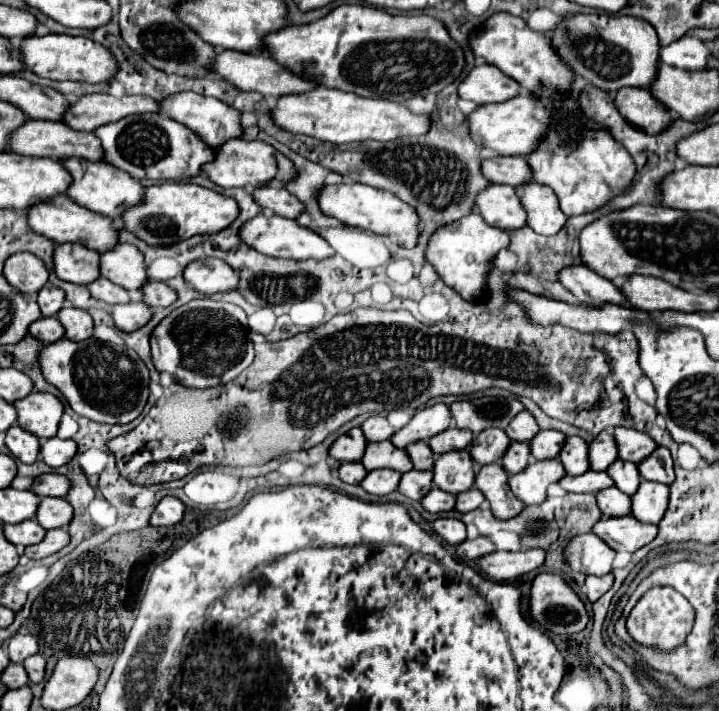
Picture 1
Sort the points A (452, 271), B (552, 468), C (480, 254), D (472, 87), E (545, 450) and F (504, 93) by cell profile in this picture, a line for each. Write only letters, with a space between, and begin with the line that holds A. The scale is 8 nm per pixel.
A C
B
D F
E

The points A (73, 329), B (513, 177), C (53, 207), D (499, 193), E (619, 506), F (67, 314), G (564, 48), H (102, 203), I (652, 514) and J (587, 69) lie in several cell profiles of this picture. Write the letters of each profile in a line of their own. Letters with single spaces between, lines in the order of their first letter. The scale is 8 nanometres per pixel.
A F
B
C
D
E
G J
H
I

